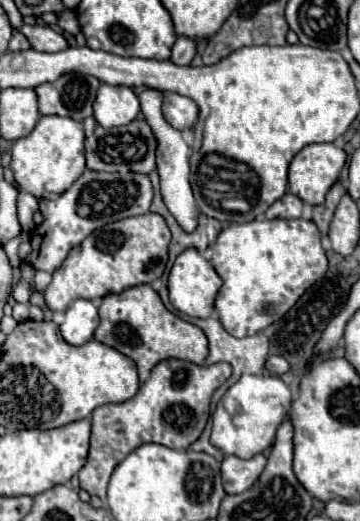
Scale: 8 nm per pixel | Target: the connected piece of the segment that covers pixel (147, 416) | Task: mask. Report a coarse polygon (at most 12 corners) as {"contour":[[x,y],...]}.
{"contour":[[167,359],[91,415],[81,489],[105,499],[139,445],[187,449],[227,363]]}

